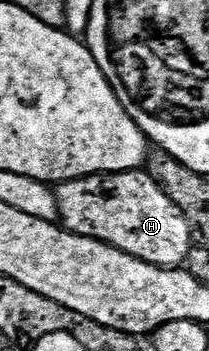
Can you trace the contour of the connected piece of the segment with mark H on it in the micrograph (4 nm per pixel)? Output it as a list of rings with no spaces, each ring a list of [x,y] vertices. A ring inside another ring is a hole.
[[[144,169],[76,178],[60,183],[55,193],[57,217],[64,229],[119,248],[163,270],[184,267],[191,247],[189,224],[183,212],[161,191],[161,185]]]

